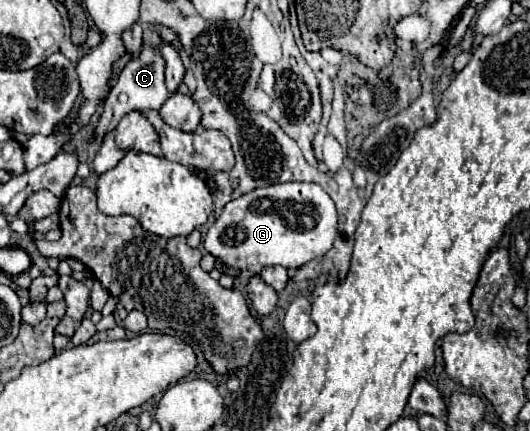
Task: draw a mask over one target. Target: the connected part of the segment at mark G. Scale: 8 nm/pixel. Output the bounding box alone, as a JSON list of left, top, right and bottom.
[203,182,337,274]

